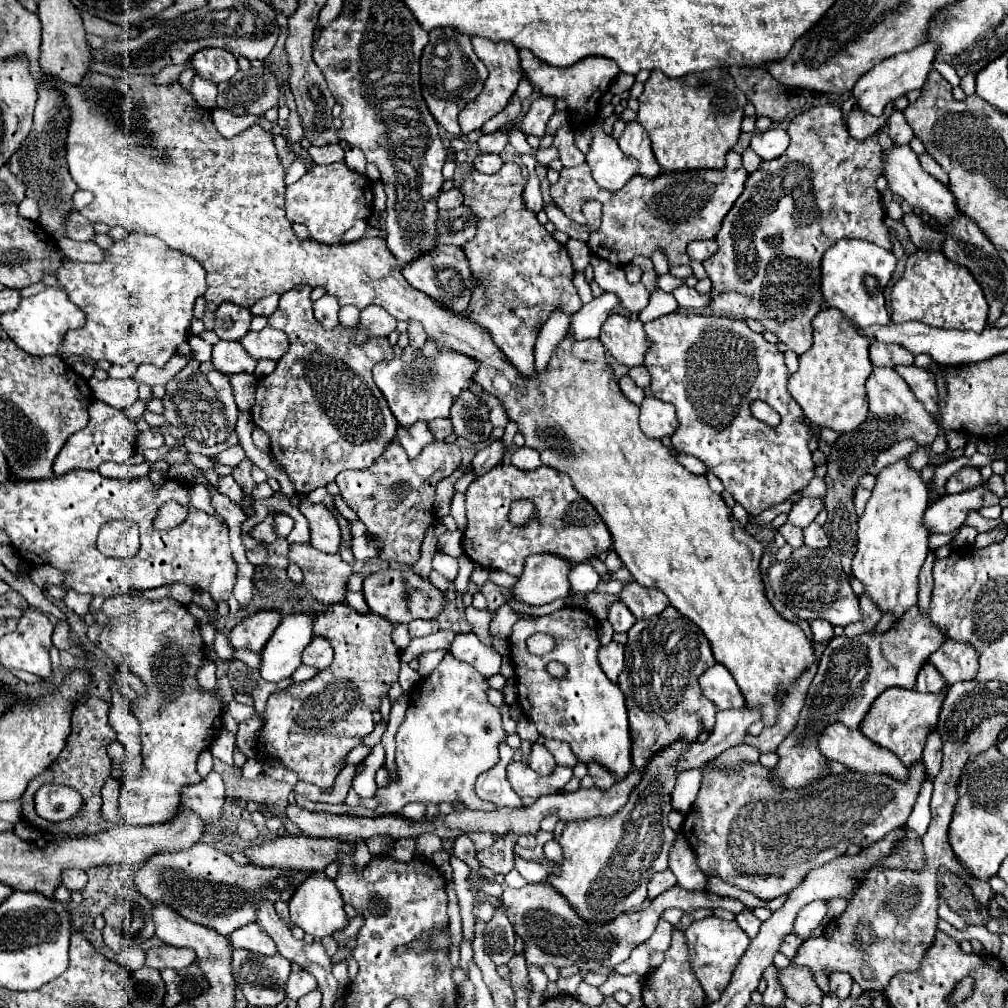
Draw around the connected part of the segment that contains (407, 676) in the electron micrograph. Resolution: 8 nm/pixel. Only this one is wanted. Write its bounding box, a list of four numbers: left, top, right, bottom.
[400,663,420,693]

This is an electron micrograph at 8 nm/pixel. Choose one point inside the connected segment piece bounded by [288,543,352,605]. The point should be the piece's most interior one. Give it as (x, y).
(325, 575)

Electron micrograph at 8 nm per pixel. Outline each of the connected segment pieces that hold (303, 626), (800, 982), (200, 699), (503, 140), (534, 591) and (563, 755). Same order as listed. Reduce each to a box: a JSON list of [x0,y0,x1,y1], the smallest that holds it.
[[260,611,314,681],[778,963,824,1005],[102,597,222,825],[478,131,508,153],[510,553,574,605],[544,741,580,767]]

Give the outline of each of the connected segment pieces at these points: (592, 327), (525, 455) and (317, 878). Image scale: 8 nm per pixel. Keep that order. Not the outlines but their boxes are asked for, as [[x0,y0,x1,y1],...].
[[570,293,618,341],[512,447,542,469],[290,871,348,939]]

